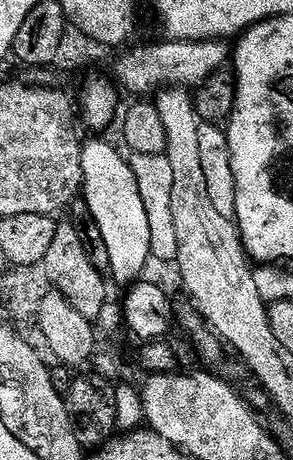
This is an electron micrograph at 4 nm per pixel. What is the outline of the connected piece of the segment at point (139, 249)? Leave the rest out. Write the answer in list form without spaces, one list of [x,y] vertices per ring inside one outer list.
[[[92,138],[82,147],[82,199],[86,201],[87,208],[91,212],[92,220],[98,224],[98,228],[105,239],[106,250],[110,255],[109,273],[120,284],[128,284],[134,281],[150,262],[150,222],[147,221],[146,208],[142,203],[142,196],[138,192],[138,182],[134,178],[134,170],[126,159],[125,153],[119,147],[100,140],[104,138]]]

